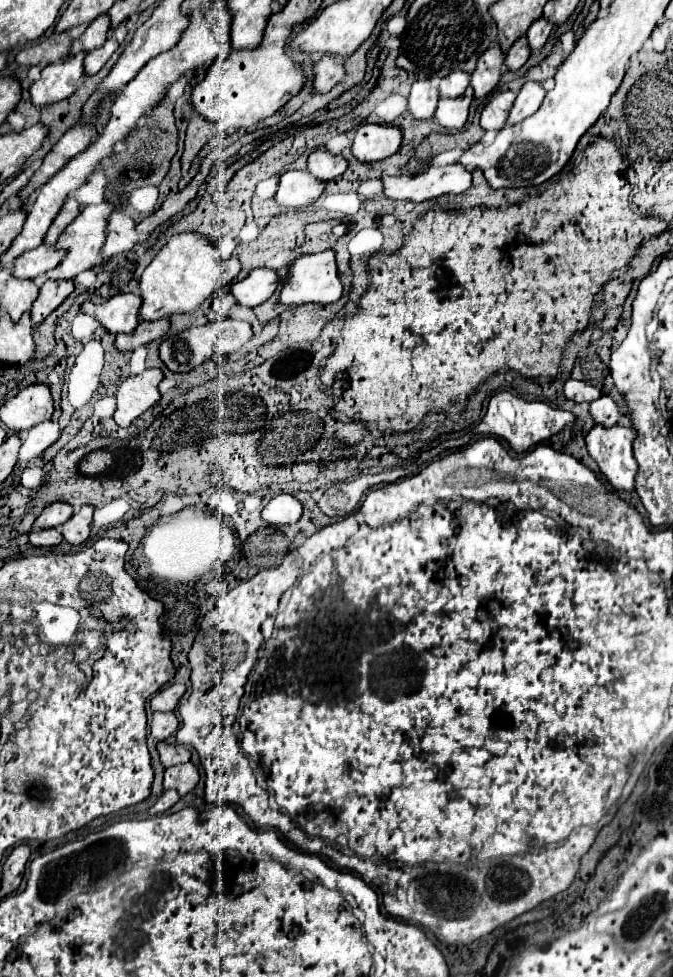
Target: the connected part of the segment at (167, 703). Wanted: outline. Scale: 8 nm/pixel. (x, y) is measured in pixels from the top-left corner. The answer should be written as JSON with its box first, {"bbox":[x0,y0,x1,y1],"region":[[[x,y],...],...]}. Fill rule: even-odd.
{"bbox":[151,682,185,712],"region":[[[173,682],[169,686],[165,686],[163,690],[159,690],[153,698],[151,698],[151,710],[155,712],[169,712],[175,710],[179,704],[179,698],[185,694],[185,684]]]}

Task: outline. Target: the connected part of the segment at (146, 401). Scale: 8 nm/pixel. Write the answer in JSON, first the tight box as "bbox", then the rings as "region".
{"bbox":[113,368,163,428],"region":[[[151,368],[137,376],[129,376],[117,388],[115,392],[117,410],[113,418],[121,428],[127,428],[137,416],[141,416],[145,410],[149,410],[153,404],[159,402],[161,394],[157,386],[161,380],[163,380],[163,372],[159,368]]]}

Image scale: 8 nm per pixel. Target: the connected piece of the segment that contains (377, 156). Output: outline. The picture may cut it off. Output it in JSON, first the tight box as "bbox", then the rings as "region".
{"bbox":[351,124,401,162],"region":[[[363,124],[357,128],[351,152],[359,162],[377,162],[395,154],[399,144],[401,130],[397,126]]]}

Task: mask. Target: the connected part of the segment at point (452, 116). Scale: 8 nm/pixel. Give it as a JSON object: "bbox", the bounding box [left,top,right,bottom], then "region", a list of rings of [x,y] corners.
{"bbox":[435,88,473,130],"region":[[[467,88],[465,96],[461,96],[457,100],[439,100],[437,110],[435,110],[437,122],[443,128],[449,128],[449,130],[463,128],[463,124],[467,122],[471,100],[473,100],[473,90],[471,88]]]}

